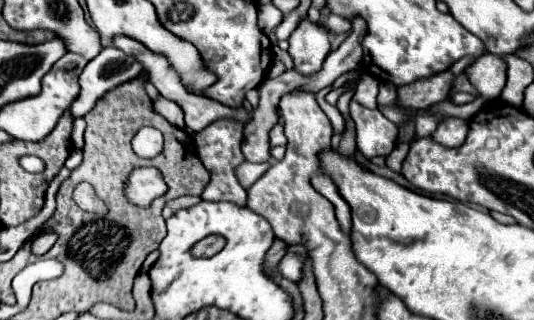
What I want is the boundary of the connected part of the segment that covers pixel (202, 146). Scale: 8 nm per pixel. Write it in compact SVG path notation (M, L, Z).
M224 118L224 120L212 122L210 126L194 136L196 138L196 148L198 148L198 158L204 164L204 168L210 172L210 182L202 192L204 200L214 200L214 202L226 200L226 202L236 202L238 206L246 204L246 190L240 186L240 182L234 174L236 166L240 166L246 160L242 150L240 150L242 130L244 130L242 122L232 122L230 118Z

